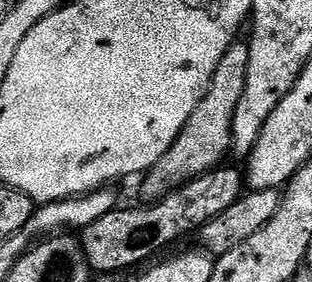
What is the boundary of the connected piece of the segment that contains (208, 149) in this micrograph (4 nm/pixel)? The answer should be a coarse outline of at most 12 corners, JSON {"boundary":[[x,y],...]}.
{"boundary":[[236,41],[177,141],[142,176],[158,201],[231,155],[249,73]]}

